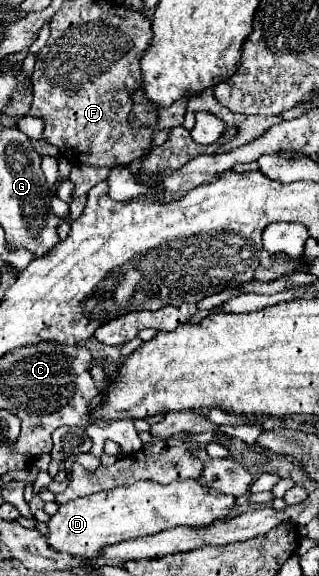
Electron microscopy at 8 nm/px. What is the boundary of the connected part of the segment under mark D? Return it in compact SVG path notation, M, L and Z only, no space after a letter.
M196 479L174 481L170 485L140 481L60 505L48 521L48 545L56 551L68 551L74 557L98 559L104 547L122 539L146 537L178 525L210 525L216 519L228 517L232 507L236 507L234 497L216 493Z

